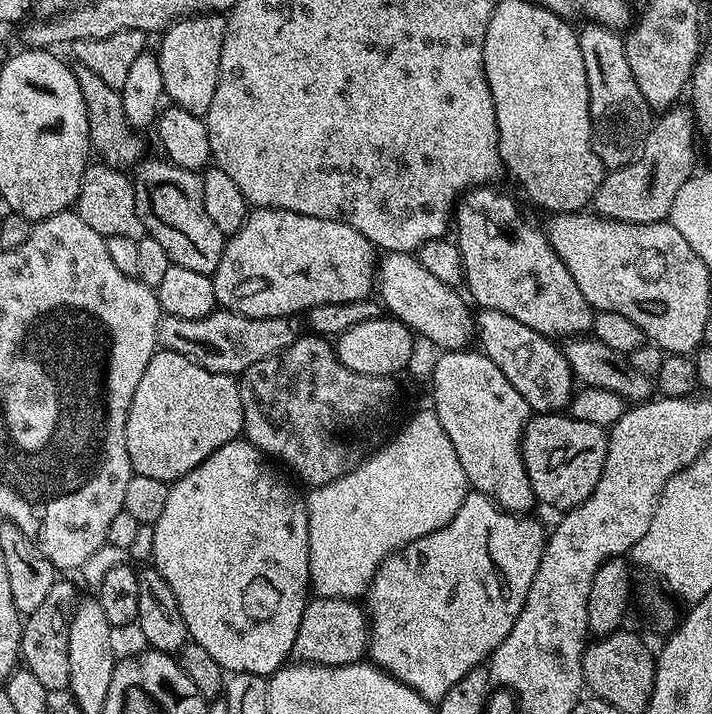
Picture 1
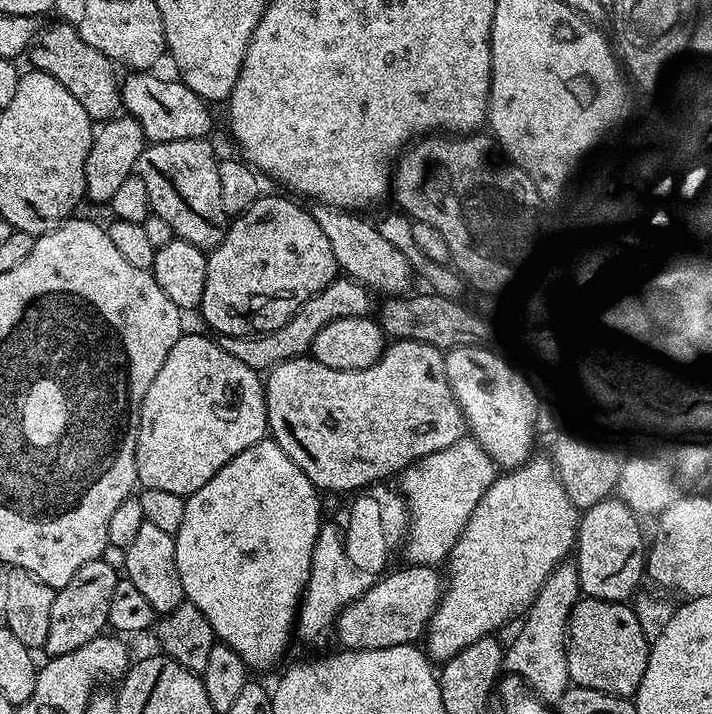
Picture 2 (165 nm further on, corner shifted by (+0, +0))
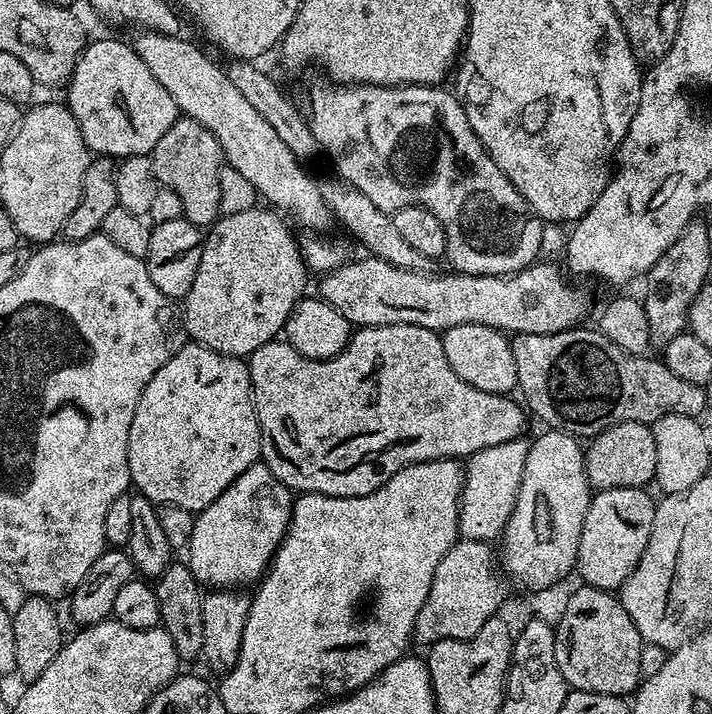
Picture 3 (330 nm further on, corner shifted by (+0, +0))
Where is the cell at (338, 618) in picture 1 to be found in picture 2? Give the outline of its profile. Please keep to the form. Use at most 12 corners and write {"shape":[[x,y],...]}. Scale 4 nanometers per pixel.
{"shape":[[426,564],[389,571],[336,620],[344,650],[420,639],[440,604]]}

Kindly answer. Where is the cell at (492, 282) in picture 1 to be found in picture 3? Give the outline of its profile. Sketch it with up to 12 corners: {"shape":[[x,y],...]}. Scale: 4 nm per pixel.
{"shape":[[323,82],[335,175],[422,206],[457,272],[511,274],[545,221],[455,91]]}

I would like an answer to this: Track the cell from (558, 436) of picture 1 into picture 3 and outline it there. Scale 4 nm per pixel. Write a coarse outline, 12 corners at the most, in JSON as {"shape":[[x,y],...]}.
{"shape":[[618,422],[584,448],[593,489],[653,483],[651,427]]}

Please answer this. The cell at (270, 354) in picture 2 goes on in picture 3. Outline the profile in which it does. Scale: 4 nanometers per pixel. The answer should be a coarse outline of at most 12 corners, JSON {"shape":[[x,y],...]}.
{"shape":[[376,256],[323,277],[361,328],[564,332],[588,300],[556,264],[511,274],[402,269]]}

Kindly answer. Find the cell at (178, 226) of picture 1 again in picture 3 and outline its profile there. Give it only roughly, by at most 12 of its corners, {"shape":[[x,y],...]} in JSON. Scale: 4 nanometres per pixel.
{"shape":[[177,118],[150,153],[183,219],[220,216],[224,151],[206,126]]}

